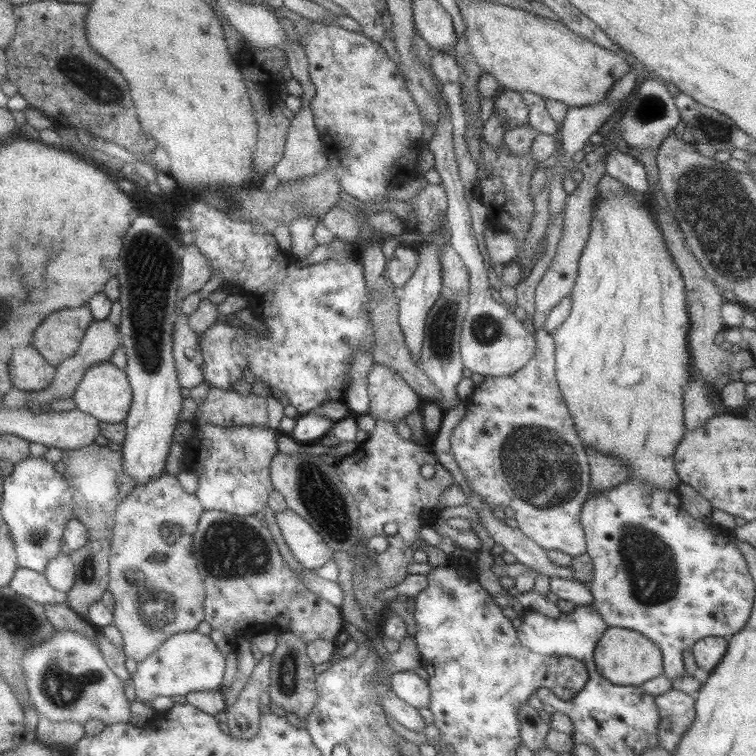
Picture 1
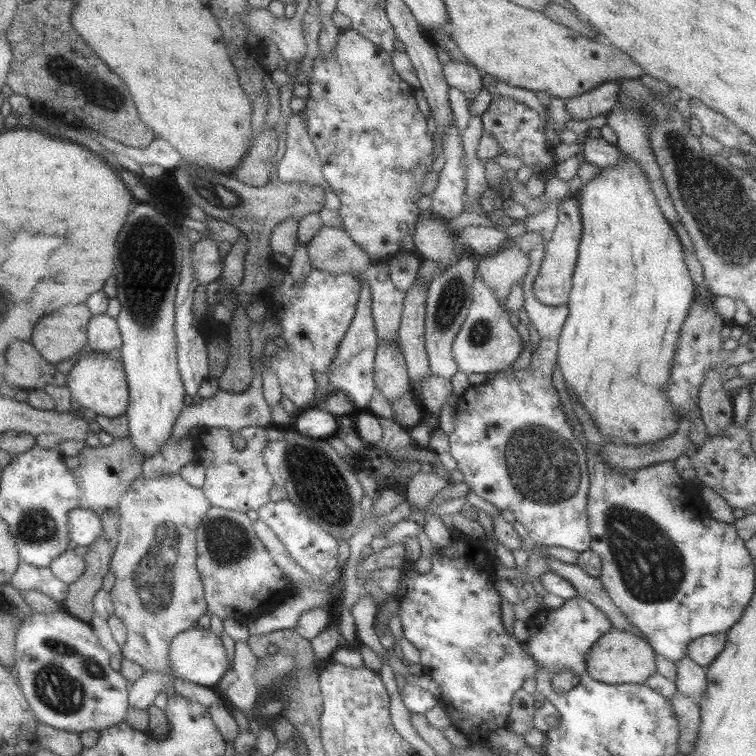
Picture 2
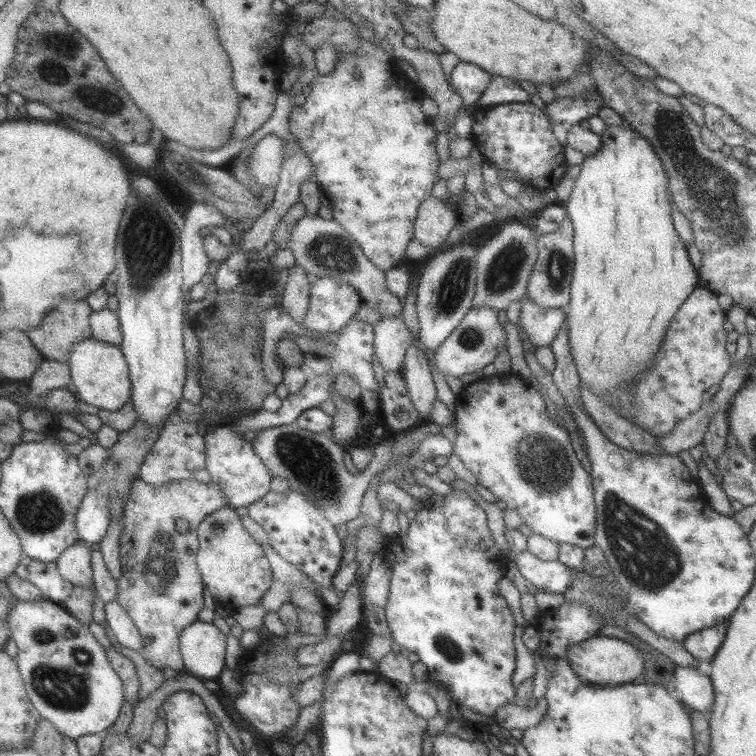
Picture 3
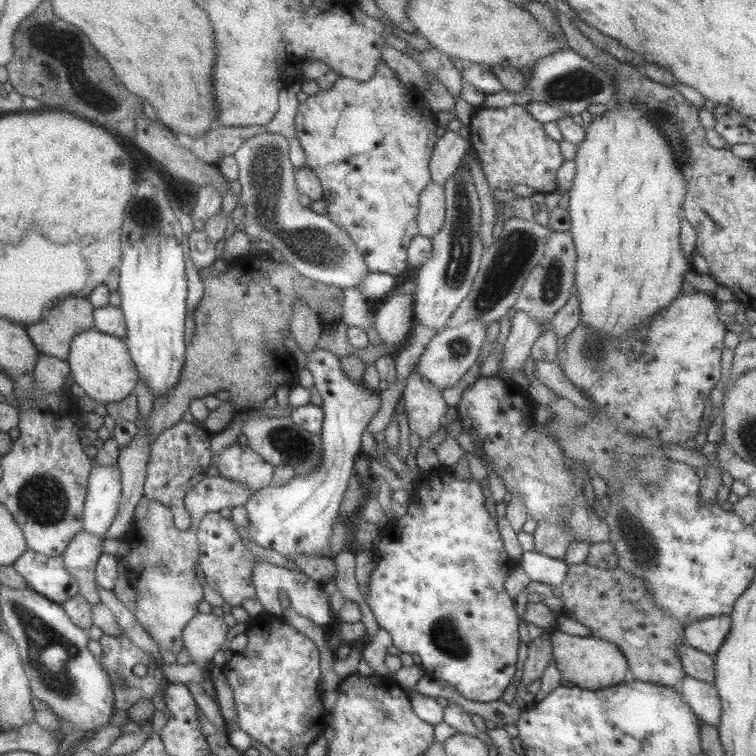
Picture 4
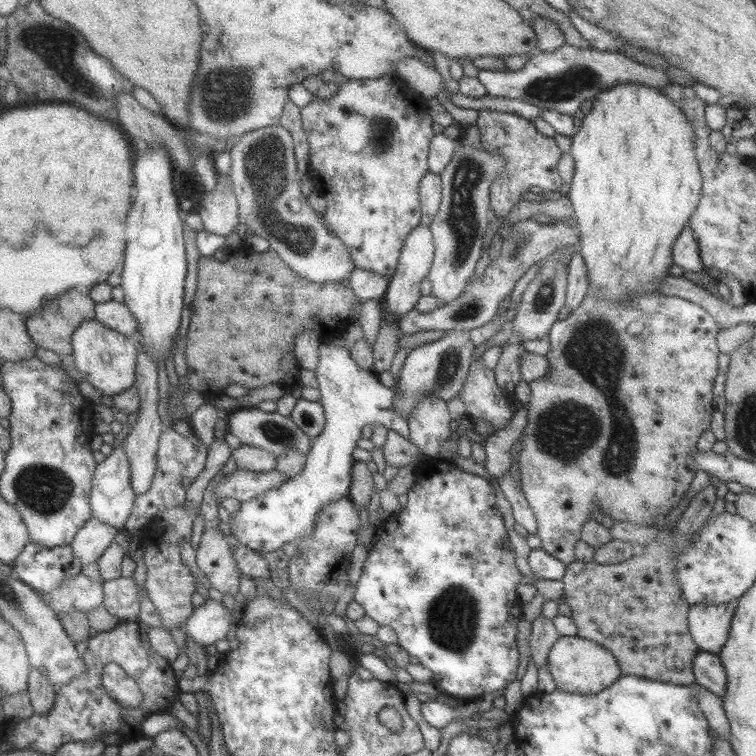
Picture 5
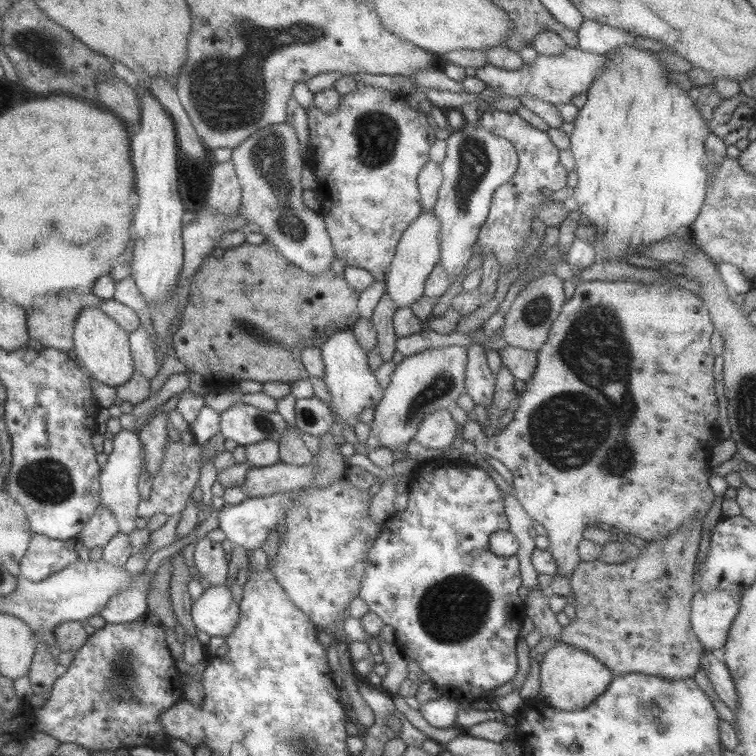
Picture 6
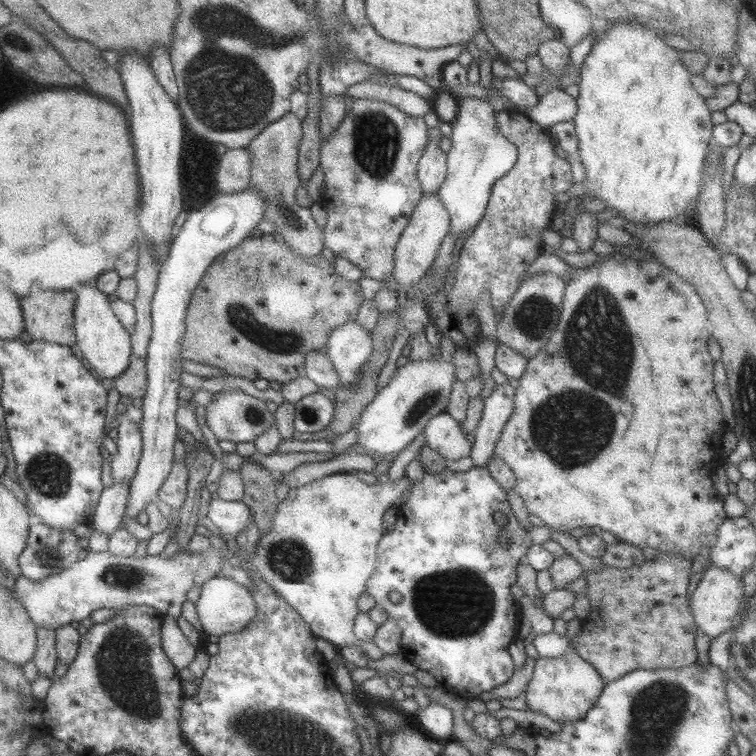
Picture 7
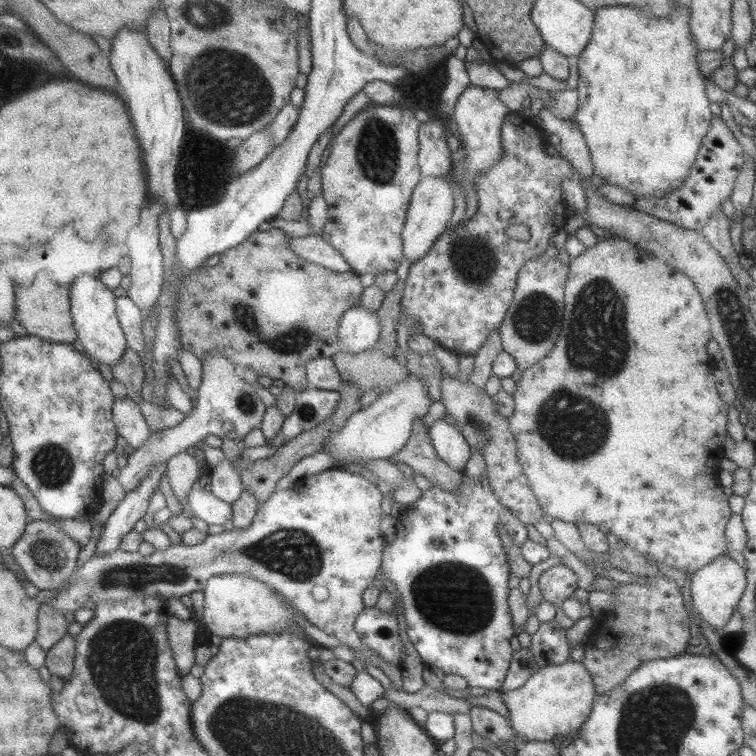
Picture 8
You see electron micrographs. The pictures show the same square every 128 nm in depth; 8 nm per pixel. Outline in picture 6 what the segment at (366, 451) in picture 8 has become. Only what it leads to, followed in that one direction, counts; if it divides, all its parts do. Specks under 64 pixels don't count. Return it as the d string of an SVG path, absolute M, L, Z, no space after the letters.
M459 345L425 349L403 357L395 365L381 402L377 402L374 408L369 430L370 437L379 442L379 447L407 444L427 413L450 409L455 404L457 397L464 392L466 352L467 346Z

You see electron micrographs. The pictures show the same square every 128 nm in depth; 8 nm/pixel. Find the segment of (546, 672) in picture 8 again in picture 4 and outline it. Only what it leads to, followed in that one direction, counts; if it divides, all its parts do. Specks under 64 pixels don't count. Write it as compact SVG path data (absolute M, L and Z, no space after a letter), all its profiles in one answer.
M551 630L549 643L561 680L575 684L576 688L597 690L617 685L629 678L625 656L619 651L616 643L593 637L571 636L555 630Z

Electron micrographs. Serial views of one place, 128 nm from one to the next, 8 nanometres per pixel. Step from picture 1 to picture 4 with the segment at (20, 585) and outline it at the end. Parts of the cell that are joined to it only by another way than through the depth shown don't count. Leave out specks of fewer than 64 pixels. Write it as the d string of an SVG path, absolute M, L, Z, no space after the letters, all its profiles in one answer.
M25 549L11 564L29 589L59 605L78 593L75 578L65 570L62 554L45 556Z

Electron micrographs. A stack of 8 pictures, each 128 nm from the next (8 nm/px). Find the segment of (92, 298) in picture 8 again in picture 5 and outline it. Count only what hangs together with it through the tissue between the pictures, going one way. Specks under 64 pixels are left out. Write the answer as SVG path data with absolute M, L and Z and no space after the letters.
M89 318L79 323L72 332L71 346L70 355L73 357L75 370L79 372L83 381L89 382L103 396L112 397L134 384L135 345L129 336L107 328L95 318Z

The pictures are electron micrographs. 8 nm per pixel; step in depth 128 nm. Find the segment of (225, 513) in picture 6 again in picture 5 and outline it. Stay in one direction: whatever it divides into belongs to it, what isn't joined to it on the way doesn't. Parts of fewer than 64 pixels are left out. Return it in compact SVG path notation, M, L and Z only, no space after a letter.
M343 338L337 342L324 340L319 344L318 364L312 371L318 382L318 401L323 408L324 428L312 438L303 470L261 496L240 503L239 510L229 515L233 543L239 542L259 554L277 550L286 542L296 544L303 536L313 532L313 518L319 508L348 496L351 466L356 461L351 457L351 452L366 425L381 424L388 431L407 436L406 420L391 409L393 390L379 382L374 370L357 366L350 357L346 343Z

